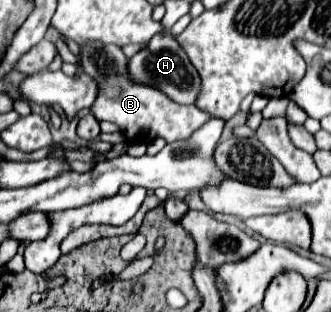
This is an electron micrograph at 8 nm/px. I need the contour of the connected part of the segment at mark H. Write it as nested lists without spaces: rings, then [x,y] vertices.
[[[157,33],[149,41],[147,49],[143,49],[135,57],[131,57],[129,71],[131,71],[133,79],[165,91],[177,103],[195,103],[195,99],[199,95],[199,89],[201,89],[201,81],[199,81],[199,75],[197,75],[195,67],[191,65],[185,51],[181,51],[177,41],[173,41],[171,33],[165,33],[165,35]]]

